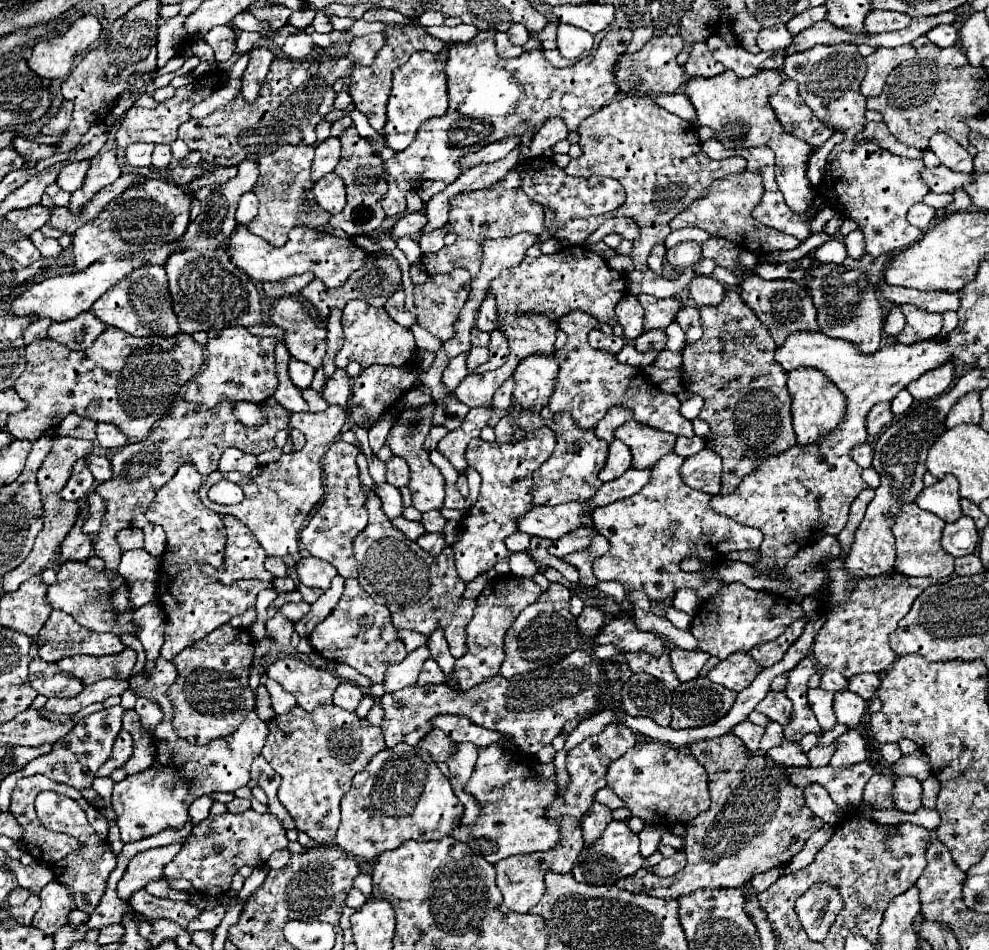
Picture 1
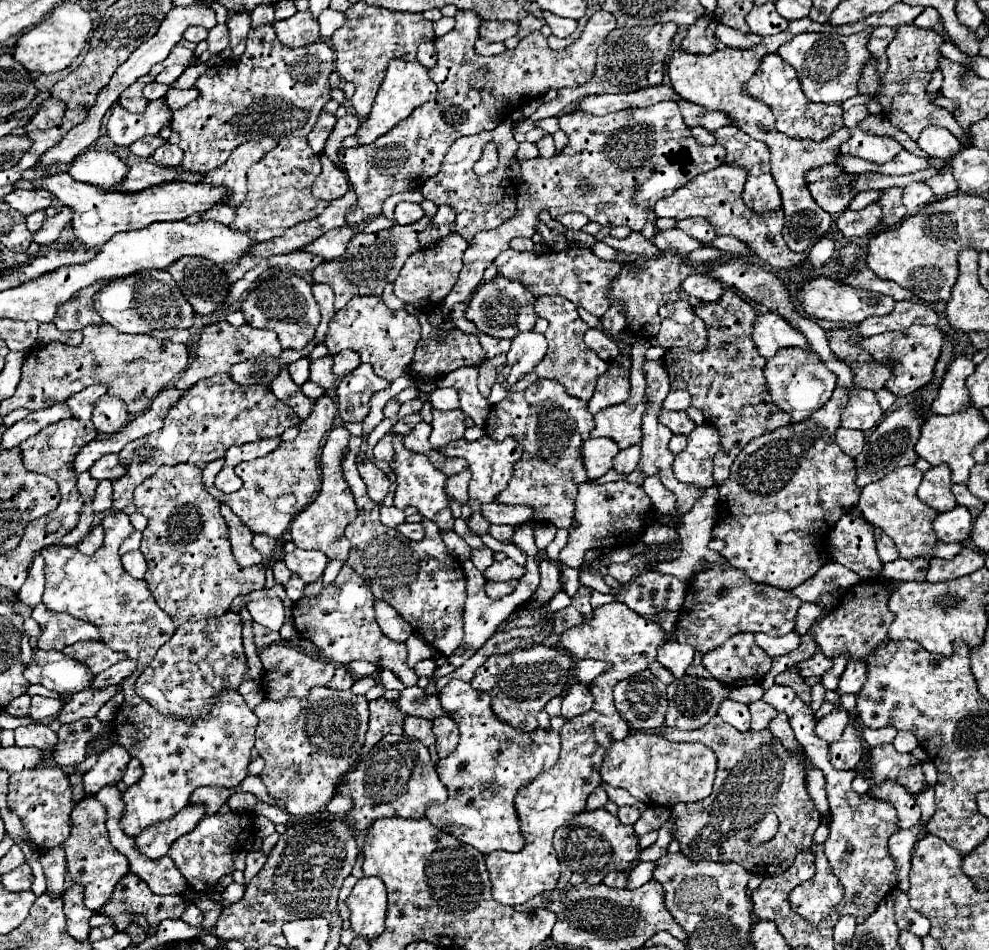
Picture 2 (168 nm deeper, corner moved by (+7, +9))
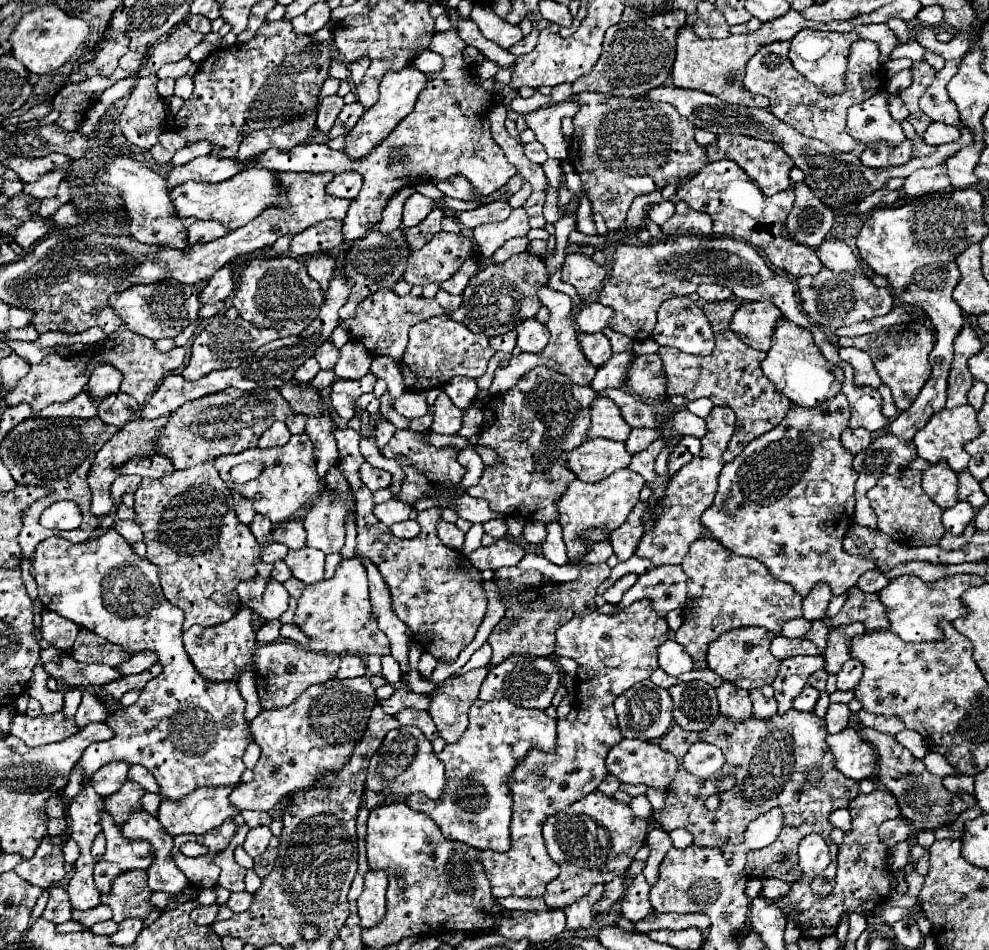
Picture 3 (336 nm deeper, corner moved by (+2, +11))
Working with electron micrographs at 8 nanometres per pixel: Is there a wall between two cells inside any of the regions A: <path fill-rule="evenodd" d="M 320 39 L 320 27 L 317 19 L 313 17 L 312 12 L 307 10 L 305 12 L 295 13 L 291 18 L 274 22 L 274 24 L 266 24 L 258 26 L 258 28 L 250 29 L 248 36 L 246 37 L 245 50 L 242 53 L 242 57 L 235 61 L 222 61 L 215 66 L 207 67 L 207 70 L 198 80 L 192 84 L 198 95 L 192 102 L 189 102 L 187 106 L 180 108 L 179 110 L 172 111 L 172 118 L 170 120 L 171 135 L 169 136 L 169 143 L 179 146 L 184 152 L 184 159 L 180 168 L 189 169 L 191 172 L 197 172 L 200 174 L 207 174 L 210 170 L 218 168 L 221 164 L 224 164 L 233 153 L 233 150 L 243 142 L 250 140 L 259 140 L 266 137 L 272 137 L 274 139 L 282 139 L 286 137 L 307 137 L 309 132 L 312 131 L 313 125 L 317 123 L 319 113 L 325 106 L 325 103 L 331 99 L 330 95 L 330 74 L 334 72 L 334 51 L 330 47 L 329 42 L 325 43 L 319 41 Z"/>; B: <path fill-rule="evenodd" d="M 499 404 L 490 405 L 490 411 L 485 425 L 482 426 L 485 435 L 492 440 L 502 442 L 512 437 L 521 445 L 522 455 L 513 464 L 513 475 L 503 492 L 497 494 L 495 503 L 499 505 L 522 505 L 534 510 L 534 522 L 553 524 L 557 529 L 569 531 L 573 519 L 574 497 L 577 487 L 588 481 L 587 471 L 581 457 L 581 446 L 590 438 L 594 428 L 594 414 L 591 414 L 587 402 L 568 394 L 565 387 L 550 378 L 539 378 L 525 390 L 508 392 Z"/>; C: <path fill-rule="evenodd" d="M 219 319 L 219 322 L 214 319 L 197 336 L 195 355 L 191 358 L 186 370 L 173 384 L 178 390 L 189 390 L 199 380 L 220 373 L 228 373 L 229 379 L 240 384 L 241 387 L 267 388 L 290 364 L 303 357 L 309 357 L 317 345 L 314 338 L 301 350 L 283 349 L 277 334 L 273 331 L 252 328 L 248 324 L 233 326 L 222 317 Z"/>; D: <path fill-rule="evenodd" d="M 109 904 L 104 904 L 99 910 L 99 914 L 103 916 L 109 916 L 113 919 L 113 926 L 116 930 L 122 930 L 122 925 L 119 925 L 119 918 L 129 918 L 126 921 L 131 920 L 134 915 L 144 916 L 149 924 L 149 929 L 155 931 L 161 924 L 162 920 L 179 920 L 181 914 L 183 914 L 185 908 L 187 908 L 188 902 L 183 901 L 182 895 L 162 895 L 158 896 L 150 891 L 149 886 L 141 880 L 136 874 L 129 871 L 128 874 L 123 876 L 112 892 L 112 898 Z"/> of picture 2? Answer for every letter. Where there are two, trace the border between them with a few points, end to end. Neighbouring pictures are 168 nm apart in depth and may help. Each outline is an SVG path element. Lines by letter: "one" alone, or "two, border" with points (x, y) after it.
A: two, border (272, 24), (276, 37), (289, 47), (298, 47), (318, 41)
B: one
C: two, border (284, 349), (276, 354), (260, 354), (239, 361), (228, 370), (228, 373)
D: one

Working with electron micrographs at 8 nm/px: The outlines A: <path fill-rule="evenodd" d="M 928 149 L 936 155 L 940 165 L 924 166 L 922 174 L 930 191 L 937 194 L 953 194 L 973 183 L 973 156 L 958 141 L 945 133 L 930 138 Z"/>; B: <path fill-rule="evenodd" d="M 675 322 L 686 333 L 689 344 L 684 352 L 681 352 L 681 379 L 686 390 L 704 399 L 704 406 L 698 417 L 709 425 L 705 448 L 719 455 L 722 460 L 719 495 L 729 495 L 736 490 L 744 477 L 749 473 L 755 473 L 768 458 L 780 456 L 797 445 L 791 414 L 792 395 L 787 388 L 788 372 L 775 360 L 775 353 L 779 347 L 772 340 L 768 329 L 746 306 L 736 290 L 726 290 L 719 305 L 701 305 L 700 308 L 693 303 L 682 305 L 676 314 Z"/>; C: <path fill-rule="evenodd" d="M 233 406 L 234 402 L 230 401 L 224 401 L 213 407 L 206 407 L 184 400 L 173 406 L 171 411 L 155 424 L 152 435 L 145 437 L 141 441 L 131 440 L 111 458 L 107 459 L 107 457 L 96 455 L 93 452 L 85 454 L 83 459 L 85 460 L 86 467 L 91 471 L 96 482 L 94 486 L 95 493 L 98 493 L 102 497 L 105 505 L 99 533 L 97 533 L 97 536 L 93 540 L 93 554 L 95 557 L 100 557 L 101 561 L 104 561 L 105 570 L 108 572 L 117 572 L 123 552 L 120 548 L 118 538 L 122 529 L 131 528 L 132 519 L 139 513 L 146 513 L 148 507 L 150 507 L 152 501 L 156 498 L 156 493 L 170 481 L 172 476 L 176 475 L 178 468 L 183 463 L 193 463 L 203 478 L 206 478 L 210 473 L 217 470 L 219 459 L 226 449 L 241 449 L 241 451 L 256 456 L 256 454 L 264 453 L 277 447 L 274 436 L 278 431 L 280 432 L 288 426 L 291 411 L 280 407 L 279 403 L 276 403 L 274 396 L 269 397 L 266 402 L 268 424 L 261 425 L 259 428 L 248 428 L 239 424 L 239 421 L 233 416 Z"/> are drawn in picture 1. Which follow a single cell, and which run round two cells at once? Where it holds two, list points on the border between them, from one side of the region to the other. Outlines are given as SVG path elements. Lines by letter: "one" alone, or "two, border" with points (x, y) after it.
A: two, border (940, 164), (958, 172), (972, 174)
B: two, border (699, 308), (702, 334), (689, 344)
C: two, border (109, 459), (111, 477), (96, 483)

